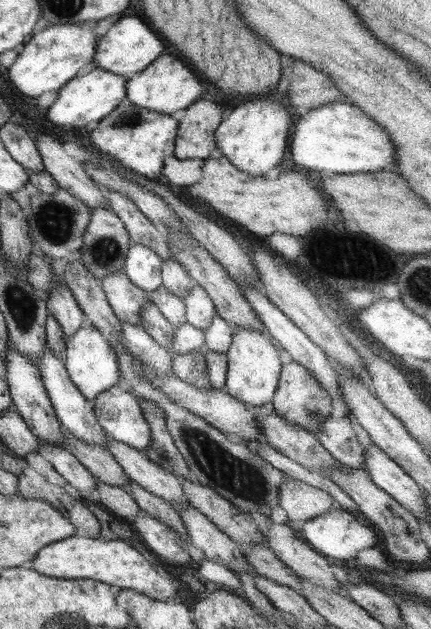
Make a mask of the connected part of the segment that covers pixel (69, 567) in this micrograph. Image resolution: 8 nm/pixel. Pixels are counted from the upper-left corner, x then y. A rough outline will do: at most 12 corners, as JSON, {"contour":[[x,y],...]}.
{"contour":[[76,536],[41,548],[32,569],[175,602],[180,582],[121,539]]}

